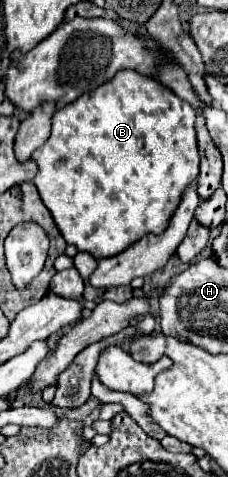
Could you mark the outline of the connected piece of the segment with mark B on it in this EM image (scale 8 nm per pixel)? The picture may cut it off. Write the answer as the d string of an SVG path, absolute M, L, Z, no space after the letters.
M120 70L114 80L98 86L96 90L90 92L90 96L84 94L78 100L74 100L72 104L66 104L64 108L58 108L56 114L52 116L52 134L50 134L50 138L44 142L44 146L40 146L32 154L32 158L38 164L38 174L34 176L34 184L40 192L40 198L44 202L44 206L50 210L62 238L66 240L66 244L74 244L78 248L78 252L88 252L94 258L110 258L110 256L126 250L126 246L138 242L146 234L162 234L168 228L170 218L172 218L174 210L178 208L178 204L182 200L182 192L186 190L186 186L194 184L196 178L198 178L200 156L198 156L194 120L196 120L196 112L188 102L180 100L170 88L166 88L158 80L142 76L136 70Z

